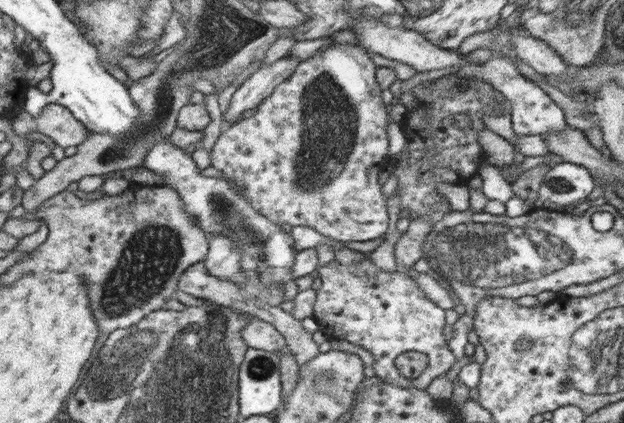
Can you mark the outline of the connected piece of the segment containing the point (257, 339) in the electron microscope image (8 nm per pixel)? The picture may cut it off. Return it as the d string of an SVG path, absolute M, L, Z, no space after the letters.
M254 317L247 327L243 328L242 336L247 345L255 349L278 352L288 347L286 337L272 324Z

